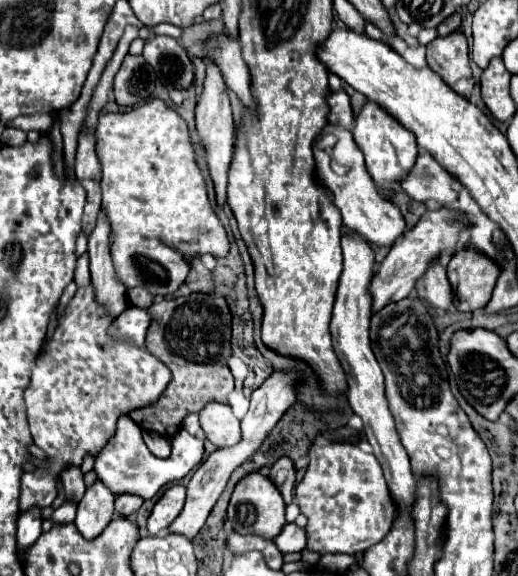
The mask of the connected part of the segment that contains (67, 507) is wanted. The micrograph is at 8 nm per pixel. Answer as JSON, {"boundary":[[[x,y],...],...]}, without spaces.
{"boundary":[[[65,499],[61,503],[61,507],[57,507],[53,511],[53,523],[71,523],[75,519],[75,501],[73,499]]]}

